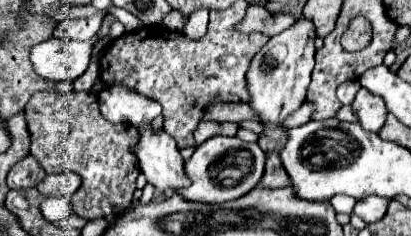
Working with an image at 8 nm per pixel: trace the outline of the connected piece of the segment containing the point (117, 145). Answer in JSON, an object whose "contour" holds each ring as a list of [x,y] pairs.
{"contour":[[[35,93],[31,101],[25,105],[25,119],[27,129],[31,133],[31,155],[35,155],[39,165],[51,173],[61,171],[75,171],[81,175],[83,183],[79,191],[73,193],[73,209],[77,215],[95,219],[95,217],[111,217],[113,213],[121,211],[123,207],[129,207],[135,191],[135,179],[139,175],[139,165],[133,147],[137,145],[137,131],[127,131],[125,125],[111,125],[99,117],[99,111],[95,111],[93,117],[93,101],[95,93]]]}

